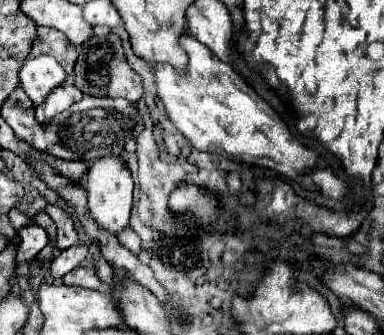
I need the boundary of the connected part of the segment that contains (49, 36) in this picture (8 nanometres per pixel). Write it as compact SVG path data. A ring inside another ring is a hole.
M38 26L38 40L34 42L30 52L30 56L38 56L38 54L54 56L68 74L72 74L72 68L78 56L76 48L68 42L68 38L62 32L46 26Z

